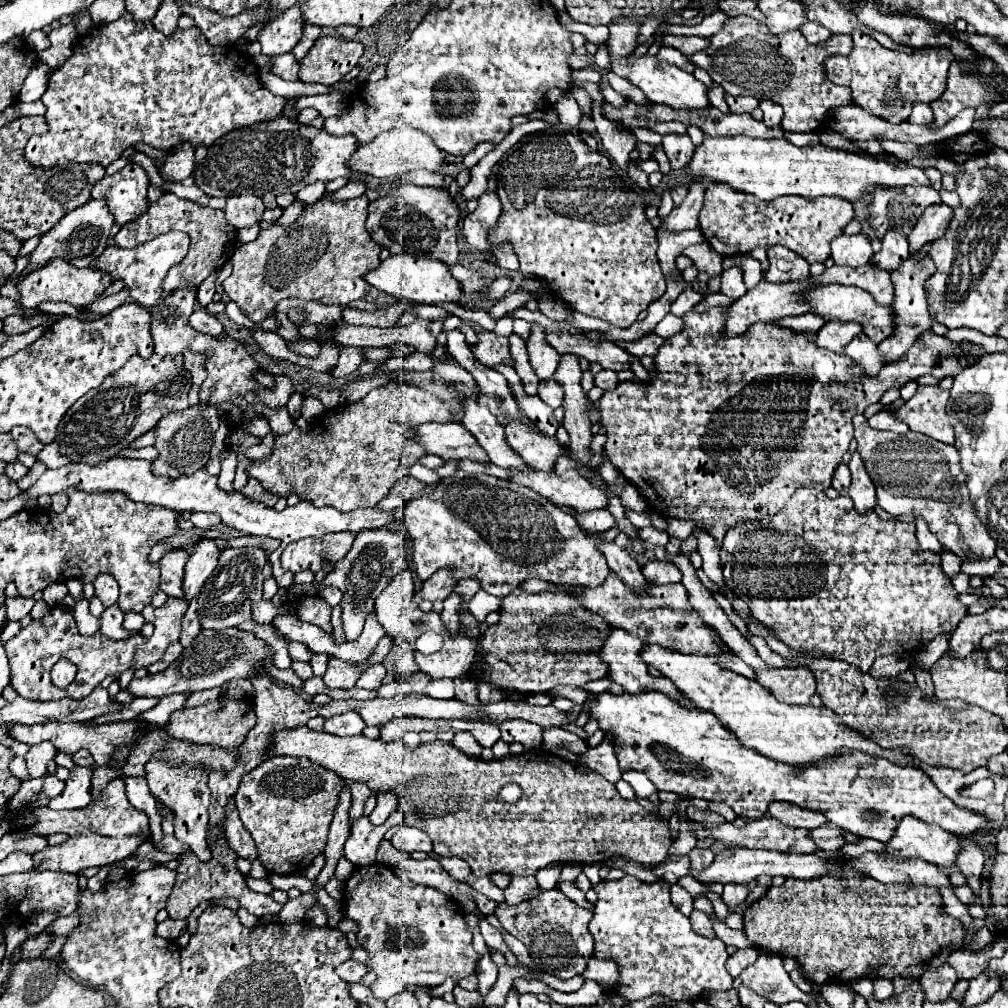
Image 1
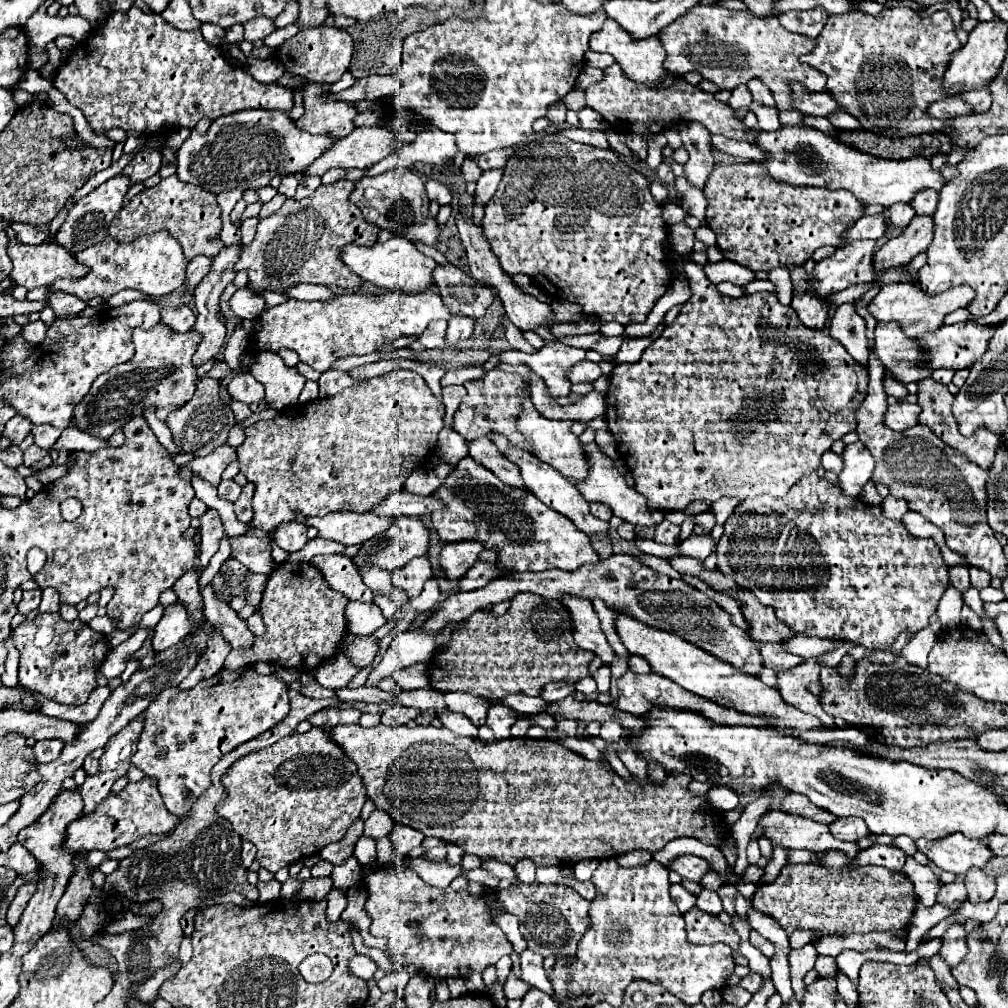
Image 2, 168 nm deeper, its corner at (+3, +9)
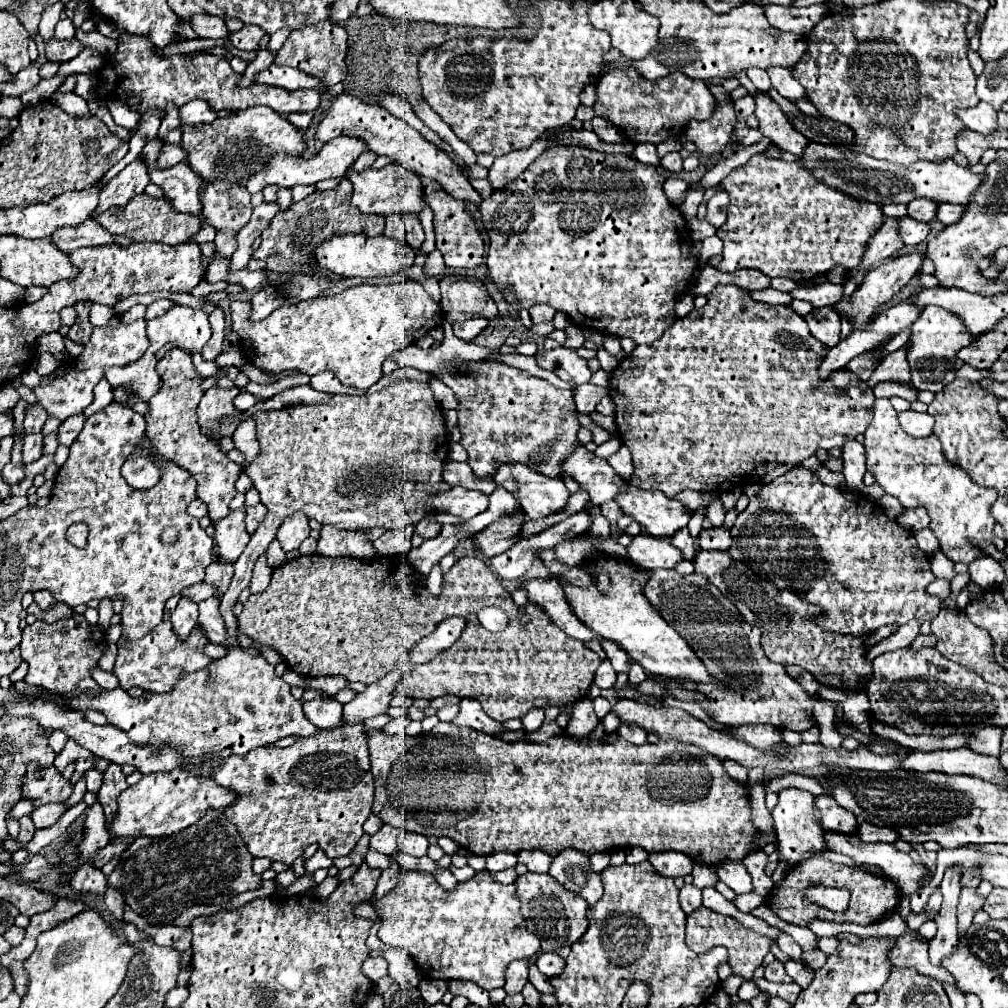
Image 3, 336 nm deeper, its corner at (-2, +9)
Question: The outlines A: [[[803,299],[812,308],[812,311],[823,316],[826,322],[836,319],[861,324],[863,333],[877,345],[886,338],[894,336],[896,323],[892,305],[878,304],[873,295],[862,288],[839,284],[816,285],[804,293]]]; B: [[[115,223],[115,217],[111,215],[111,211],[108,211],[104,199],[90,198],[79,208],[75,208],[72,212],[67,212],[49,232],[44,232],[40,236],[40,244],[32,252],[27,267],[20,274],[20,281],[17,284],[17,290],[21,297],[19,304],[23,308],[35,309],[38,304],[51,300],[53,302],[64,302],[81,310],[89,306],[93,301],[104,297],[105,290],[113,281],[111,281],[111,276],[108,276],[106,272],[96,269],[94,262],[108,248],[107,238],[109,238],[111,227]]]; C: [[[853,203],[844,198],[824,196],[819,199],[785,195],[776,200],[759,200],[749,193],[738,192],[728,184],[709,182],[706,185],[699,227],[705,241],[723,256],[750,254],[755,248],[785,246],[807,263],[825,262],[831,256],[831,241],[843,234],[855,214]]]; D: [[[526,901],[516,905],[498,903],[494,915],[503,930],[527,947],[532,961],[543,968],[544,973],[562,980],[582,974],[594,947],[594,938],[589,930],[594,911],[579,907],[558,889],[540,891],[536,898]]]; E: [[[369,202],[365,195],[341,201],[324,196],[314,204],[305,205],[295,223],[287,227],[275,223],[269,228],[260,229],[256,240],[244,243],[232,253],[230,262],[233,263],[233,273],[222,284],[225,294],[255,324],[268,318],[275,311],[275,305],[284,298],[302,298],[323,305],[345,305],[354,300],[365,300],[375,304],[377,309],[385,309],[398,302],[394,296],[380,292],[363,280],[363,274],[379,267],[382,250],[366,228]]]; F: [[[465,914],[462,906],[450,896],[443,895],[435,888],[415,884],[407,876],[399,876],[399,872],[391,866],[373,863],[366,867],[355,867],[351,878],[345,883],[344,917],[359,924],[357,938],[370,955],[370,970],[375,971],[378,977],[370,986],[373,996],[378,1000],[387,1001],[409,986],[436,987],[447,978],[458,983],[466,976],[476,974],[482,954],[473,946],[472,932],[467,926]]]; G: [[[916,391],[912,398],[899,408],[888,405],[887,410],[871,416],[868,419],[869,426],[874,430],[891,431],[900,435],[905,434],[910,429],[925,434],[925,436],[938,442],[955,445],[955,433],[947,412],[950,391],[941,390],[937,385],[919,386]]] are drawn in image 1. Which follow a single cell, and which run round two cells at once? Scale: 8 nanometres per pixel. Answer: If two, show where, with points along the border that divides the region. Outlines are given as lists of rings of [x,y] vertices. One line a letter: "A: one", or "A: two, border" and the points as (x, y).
A: one
B: two, border (93, 267), (77, 267), (56, 256), (19, 278)
C: one
D: one
E: one
F: one
G: two, border (886, 410), (894, 413), (909, 428)

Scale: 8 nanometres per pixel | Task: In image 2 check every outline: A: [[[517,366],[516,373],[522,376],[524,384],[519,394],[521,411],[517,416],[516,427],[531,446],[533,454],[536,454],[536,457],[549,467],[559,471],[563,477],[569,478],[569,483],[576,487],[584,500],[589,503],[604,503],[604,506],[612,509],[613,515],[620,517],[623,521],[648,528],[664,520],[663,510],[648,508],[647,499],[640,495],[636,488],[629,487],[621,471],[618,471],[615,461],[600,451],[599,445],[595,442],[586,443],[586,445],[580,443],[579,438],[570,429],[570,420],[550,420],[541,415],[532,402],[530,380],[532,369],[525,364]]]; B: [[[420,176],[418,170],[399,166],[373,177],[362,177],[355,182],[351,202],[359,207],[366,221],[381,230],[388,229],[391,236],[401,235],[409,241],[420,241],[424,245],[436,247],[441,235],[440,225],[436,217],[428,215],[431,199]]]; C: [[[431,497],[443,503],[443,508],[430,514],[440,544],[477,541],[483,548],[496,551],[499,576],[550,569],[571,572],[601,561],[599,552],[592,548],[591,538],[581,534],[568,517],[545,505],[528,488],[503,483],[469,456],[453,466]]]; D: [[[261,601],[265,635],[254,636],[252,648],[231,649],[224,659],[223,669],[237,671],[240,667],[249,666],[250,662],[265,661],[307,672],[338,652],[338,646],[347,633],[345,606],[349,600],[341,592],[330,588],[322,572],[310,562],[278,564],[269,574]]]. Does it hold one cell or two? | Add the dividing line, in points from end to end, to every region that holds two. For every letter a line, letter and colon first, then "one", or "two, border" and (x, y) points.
A: two, border (582, 444), (582, 452), (587, 463), (587, 474), (582, 479), (569, 478)
B: one
C: one
D: one

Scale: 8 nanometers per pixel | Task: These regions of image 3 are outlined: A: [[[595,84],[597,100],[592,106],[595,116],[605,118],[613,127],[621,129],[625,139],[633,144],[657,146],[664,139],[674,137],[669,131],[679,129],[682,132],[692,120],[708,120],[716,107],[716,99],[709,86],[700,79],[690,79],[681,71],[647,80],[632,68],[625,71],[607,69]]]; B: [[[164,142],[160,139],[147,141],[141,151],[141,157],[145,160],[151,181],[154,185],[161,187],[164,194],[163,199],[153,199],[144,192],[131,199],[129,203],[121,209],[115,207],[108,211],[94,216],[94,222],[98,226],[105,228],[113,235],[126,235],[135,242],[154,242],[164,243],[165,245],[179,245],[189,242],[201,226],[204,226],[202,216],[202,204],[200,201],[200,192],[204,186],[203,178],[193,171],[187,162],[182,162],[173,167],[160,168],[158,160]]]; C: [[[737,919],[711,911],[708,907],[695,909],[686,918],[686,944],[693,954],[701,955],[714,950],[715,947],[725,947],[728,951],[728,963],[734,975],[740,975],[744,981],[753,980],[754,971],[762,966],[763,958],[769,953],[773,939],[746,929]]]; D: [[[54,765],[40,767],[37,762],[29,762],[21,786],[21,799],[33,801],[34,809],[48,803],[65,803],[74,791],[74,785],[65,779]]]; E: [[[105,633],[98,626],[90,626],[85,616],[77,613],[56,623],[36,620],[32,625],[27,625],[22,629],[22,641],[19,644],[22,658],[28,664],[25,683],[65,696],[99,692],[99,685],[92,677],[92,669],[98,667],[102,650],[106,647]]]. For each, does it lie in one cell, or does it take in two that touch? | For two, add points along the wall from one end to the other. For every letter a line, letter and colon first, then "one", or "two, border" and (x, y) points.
A: one
B: two, border (163, 198), (166, 198), (169, 205), (178, 212), (201, 216)
C: one
D: one
E: one

